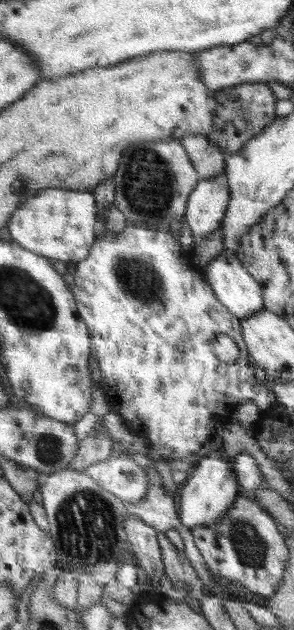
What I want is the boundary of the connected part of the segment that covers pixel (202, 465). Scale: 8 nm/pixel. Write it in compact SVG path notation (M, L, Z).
M219 451L202 453L198 461L185 480L185 486L182 489L178 517L183 526L193 529L203 524L213 524L223 518L237 500L237 492L239 492L239 484L235 482L233 470L229 468L229 464L223 460L223 456Z

